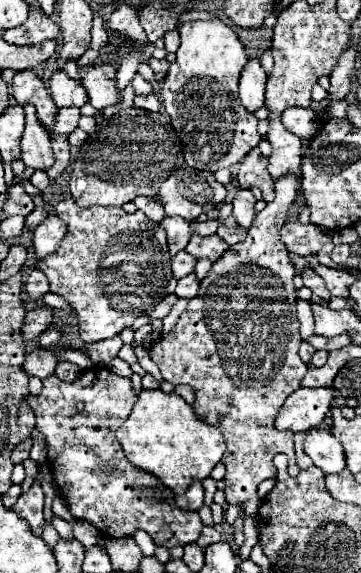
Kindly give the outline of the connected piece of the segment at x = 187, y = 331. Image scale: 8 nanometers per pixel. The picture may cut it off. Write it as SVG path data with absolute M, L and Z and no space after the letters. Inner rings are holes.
M289 173L279 179L275 179L275 199L265 205L261 213L257 213L247 239L229 247L223 257L217 259L217 263L211 267L207 277L199 285L199 293L195 299L189 301L187 309L175 323L173 331L161 337L151 349L149 355L157 363L161 375L165 381L179 385L191 385L195 389L195 403L193 409L201 421L207 421L209 425L215 425L227 443L227 451L223 453L223 463L227 467L225 473L225 499L229 505L243 505L243 513L255 517L259 507L257 487L261 481L275 477L277 469L273 465L273 457L277 453L285 453L289 457L289 475L299 475L299 467L295 463L295 449L293 449L293 431L277 431L275 429L275 417L287 399L295 389L301 387L301 381L307 373L307 365L299 357L299 319L297 319L297 301L295 301L295 265L291 263L289 251L281 241L281 227L287 221L287 213L291 203L295 201L299 177ZM217 273L237 275L235 281L229 281L227 285L217 285ZM259 285L265 285L265 301L255 299L253 289L261 289Z

